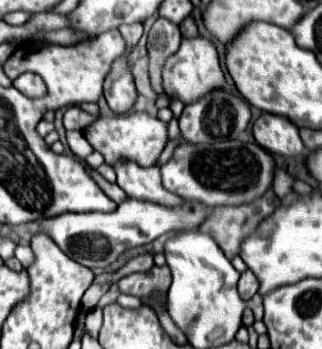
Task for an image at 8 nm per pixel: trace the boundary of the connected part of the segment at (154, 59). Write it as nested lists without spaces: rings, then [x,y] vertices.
[[[159,18],[147,38],[147,52],[149,52],[149,78],[151,78],[151,88],[155,90],[157,96],[163,96],[163,66],[165,60],[177,52],[181,46],[181,32],[179,26],[171,24],[165,18]]]

